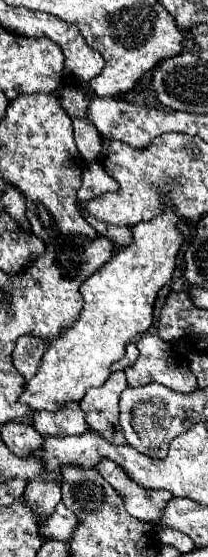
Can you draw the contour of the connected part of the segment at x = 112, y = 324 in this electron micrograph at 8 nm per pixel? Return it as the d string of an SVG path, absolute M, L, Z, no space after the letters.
M165 205L159 217L135 225L133 243L117 251L81 285L83 307L79 319L49 343L35 377L19 397L21 403L29 405L33 411L57 411L69 401L81 401L87 389L107 381L111 365L125 355L125 345L153 325L157 293L171 279L175 255L183 245L183 237L177 231L179 221L173 207Z

